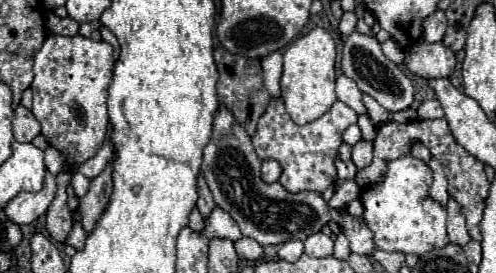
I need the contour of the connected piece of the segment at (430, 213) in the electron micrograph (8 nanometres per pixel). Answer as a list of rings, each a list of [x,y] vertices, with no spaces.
[[[407,155],[389,161],[383,183],[367,187],[361,193],[361,201],[365,207],[363,219],[375,233],[377,249],[423,255],[431,249],[445,247],[449,243],[445,231],[447,211],[439,203],[431,201],[427,195],[431,181],[431,169],[413,155]]]

